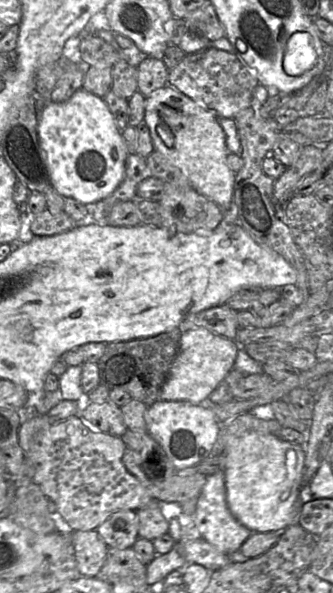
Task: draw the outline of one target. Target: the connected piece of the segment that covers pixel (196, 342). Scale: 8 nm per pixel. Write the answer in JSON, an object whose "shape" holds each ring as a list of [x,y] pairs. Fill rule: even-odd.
{"shape":[[[205,328],[184,331],[181,334],[179,353],[170,367],[159,399],[162,401],[187,401],[192,404],[205,404],[209,395],[234,368],[240,349],[241,346],[236,341],[224,338]]]}

